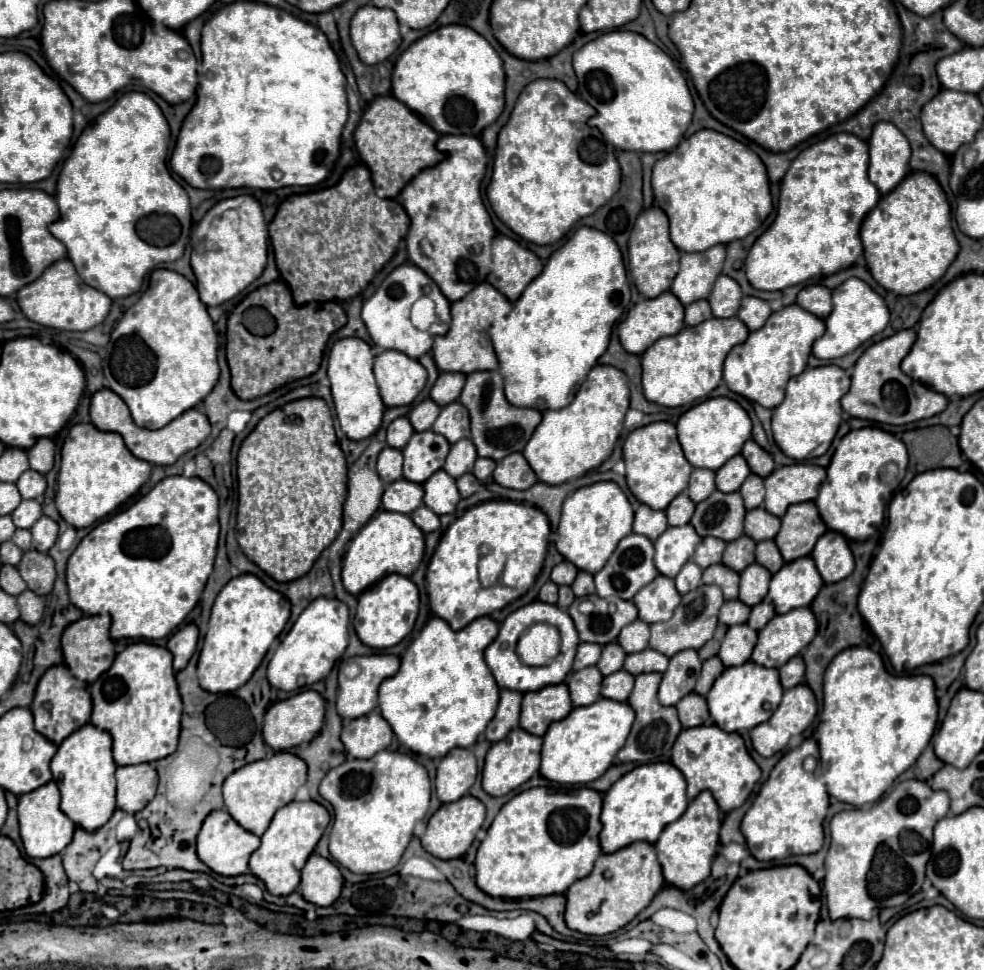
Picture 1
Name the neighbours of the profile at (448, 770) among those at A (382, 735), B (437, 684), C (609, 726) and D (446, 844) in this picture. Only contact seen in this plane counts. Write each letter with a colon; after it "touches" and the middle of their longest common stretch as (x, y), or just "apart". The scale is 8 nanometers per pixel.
A: apart
B: touches (451, 749)
C: apart
D: touches (456, 800)

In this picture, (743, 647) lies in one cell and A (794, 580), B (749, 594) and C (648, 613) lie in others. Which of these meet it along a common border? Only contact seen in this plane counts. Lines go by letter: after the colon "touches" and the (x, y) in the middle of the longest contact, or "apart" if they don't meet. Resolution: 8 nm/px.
A: apart
B: apart
C: apart

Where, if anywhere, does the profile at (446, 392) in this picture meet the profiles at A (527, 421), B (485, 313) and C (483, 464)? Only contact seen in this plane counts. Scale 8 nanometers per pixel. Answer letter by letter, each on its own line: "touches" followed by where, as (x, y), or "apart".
A: touches (462, 388)
B: touches (455, 371)
C: apart

